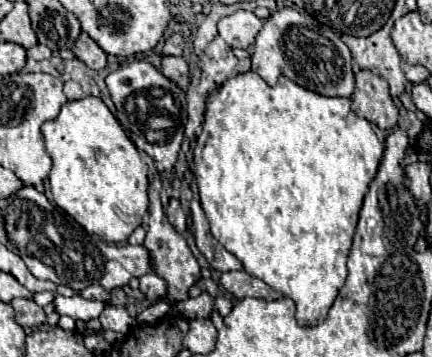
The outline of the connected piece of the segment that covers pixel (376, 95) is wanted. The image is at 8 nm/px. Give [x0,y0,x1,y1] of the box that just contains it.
[352,69,398,129]

